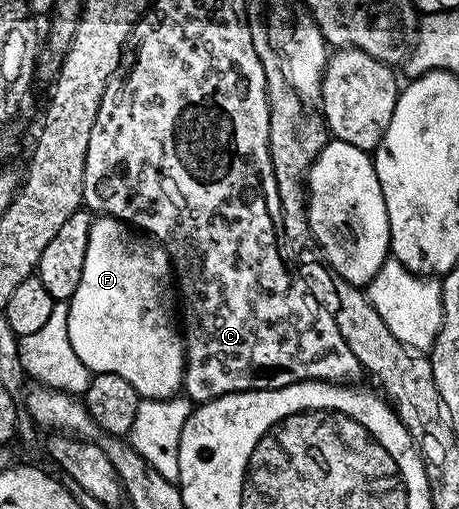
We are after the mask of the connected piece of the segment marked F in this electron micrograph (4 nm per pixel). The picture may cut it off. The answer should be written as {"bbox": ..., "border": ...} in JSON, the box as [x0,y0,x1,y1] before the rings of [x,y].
{"bbox":[68,214,186,399],"border":[[[99,214],[90,225],[80,285],[76,285],[76,293],[68,300],[68,341],[72,341],[79,364],[90,373],[116,373],[116,377],[124,377],[142,399],[175,398],[184,387],[186,349],[170,291],[172,295],[172,268],[166,248],[143,237],[121,219]]]}

